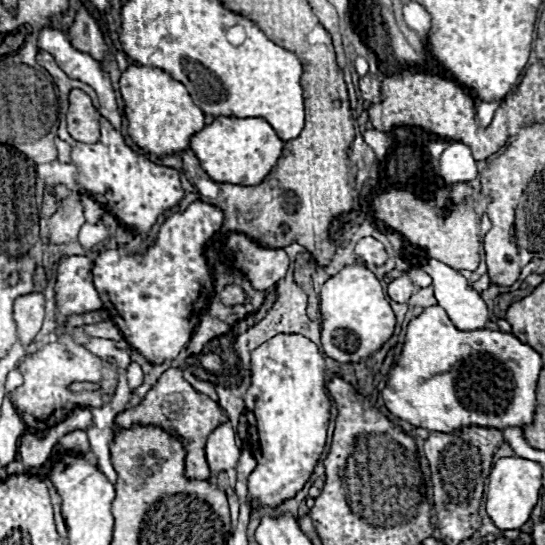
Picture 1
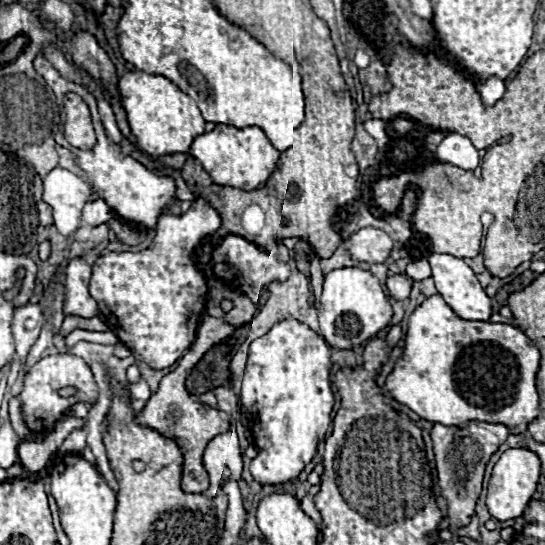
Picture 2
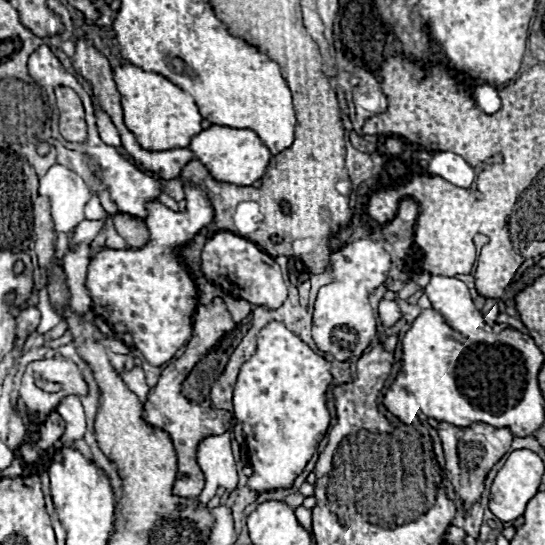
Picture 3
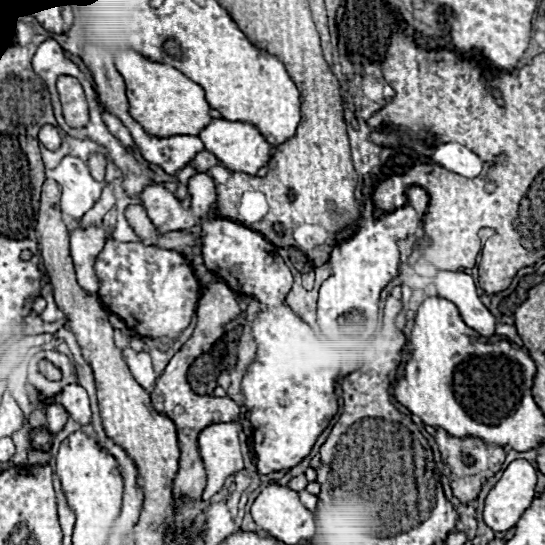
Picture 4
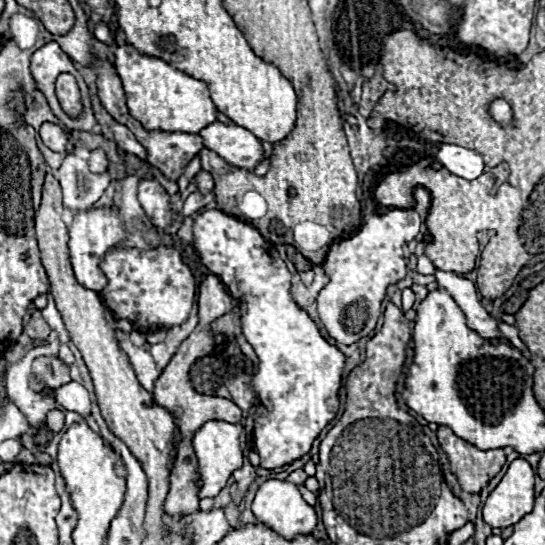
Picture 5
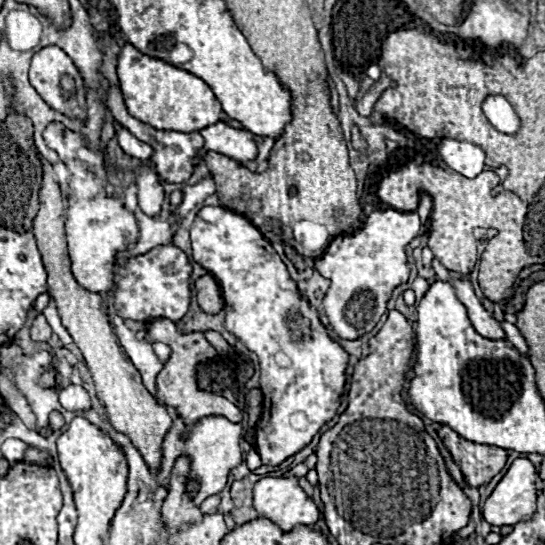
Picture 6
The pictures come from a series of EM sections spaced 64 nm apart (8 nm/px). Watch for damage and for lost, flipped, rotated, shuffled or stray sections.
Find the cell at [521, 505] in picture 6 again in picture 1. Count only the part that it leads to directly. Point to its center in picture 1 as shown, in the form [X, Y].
[515, 484]

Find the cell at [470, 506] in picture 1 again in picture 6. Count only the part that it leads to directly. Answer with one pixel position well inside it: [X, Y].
[480, 464]

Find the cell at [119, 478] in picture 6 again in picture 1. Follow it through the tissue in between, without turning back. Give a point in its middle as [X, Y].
[87, 495]

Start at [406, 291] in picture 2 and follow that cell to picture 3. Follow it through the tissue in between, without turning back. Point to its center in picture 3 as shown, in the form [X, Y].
[390, 314]

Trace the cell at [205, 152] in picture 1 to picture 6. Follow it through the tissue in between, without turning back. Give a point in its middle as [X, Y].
[220, 138]

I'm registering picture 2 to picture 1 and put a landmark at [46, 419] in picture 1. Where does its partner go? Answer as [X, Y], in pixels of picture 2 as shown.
[45, 428]

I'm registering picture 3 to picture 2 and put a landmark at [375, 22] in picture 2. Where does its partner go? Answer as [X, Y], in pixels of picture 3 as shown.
[369, 40]

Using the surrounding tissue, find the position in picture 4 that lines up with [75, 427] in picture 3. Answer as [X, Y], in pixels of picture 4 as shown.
[80, 418]

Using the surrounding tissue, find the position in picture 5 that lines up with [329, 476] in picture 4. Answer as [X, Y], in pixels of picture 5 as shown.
[329, 476]

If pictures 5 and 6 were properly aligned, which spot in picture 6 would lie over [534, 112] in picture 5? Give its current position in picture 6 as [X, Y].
[534, 112]

